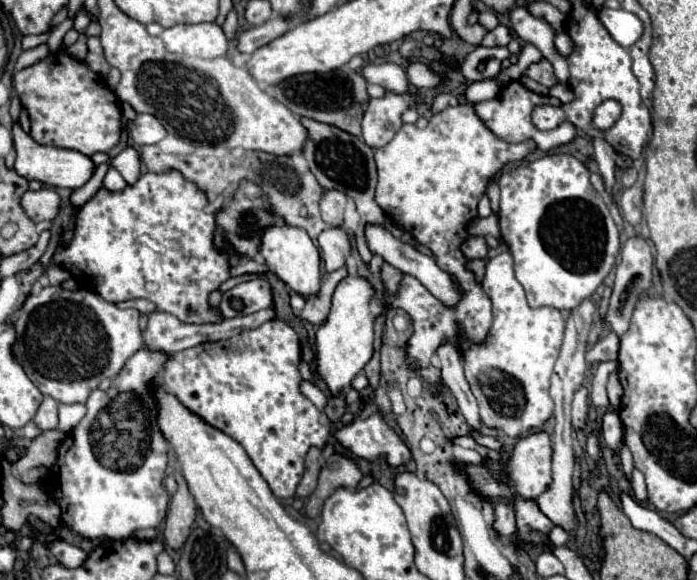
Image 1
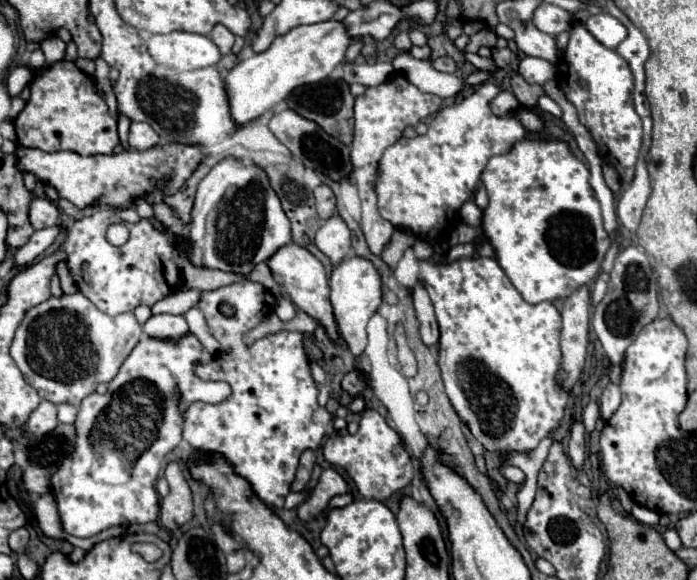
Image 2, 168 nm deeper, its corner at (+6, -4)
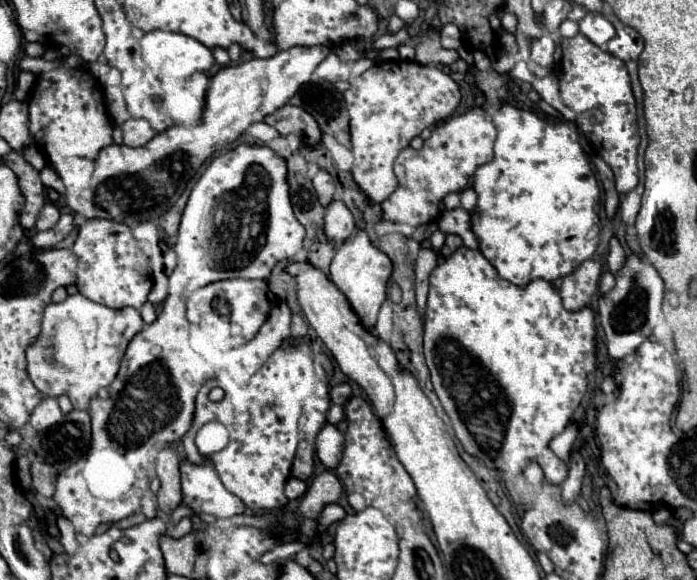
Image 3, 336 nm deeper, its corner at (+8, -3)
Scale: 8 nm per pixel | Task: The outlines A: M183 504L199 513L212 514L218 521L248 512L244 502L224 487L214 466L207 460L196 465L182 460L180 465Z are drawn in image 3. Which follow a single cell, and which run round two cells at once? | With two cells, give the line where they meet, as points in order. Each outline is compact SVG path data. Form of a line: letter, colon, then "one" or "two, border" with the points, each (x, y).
A: one

